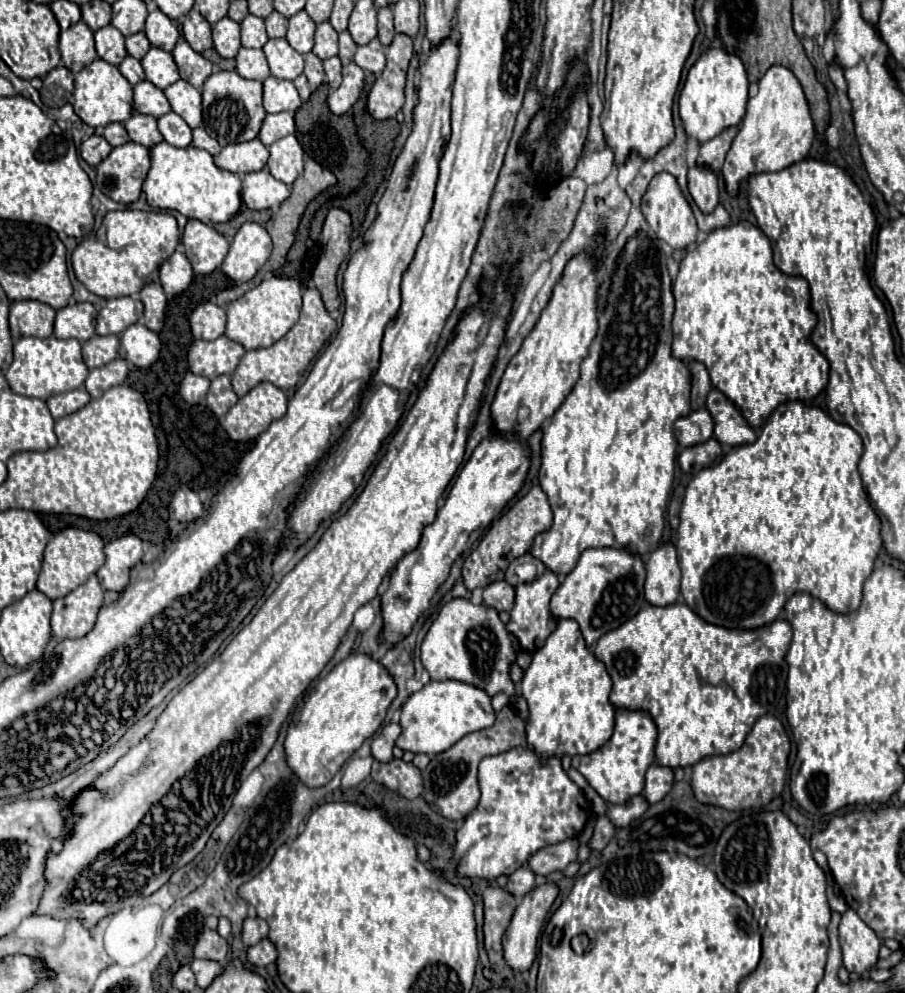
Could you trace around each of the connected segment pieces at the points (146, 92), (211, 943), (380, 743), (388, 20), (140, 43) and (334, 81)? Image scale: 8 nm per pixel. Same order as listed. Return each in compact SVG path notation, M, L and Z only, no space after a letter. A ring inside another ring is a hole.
M140 81L134 87L134 111L158 119L170 111L170 103L162 89L152 85L150 81Z
M204 931L198 937L194 947L194 957L226 963L226 955L228 955L228 943L224 937L218 935L218 931Z
M384 725L382 731L374 737L370 749L372 749L372 757L380 763L390 763L394 757L392 757L392 749L394 749L394 743L400 735L400 727L398 725Z
M382 7L378 11L378 39L384 47L388 47L394 39L394 25L392 25L392 11L390 7Z
M140 31L140 33L134 33L134 35L126 37L126 49L128 49L128 55L132 55L134 59L142 59L150 49L150 41Z
M330 57L324 61L324 71L326 71L326 81L332 89L336 89L342 81L342 65L338 57Z

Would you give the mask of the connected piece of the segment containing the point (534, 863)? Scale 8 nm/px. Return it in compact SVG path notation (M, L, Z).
M566 839L562 843L542 847L542 851L536 851L528 865L534 871L534 875L550 875L554 871L566 869L568 863L576 861L578 855L578 839Z

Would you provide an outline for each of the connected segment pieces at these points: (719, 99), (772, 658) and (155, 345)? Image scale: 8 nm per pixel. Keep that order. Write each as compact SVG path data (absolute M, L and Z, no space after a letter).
M710 49L702 55L688 71L686 83L682 87L678 107L680 119L684 123L686 139L696 143L706 143L724 131L738 127L746 115L748 101L748 79L742 61L736 55L728 55L722 49Z
M674 603L668 607L652 607L648 605L646 609L642 609L638 615L634 615L634 619L626 621L622 627L606 633L594 647L594 655L598 661L602 661L606 665L608 675L612 677L612 695L610 695L610 703L618 709L628 709L628 711L646 711L656 727L658 727L658 743L656 743L656 763L662 767L690 767L696 765L698 761L702 761L704 757L714 757L714 755L728 755L738 751L738 747L742 747L746 735L750 733L750 727L754 727L754 723L770 713L772 707L778 705L778 701L782 699L784 691L786 691L786 675L788 675L788 667L784 663L784 655L788 651L792 639L792 627L788 621L774 621L766 627L754 629L754 631L726 631L724 627L714 627L708 623L702 623L702 619L698 619L698 615L694 615L684 603Z
M142 323L130 325L120 337L120 357L136 367L150 367L160 353L160 339Z

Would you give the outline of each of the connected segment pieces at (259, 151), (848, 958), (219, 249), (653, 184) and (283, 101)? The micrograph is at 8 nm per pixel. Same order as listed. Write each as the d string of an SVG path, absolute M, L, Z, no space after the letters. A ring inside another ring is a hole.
M252 139L252 141L246 141L246 143L226 145L220 151L220 155L214 159L214 163L220 169L244 175L244 173L264 169L266 159L268 159L268 149L258 139Z
M848 909L840 921L840 947L844 955L844 967L848 973L862 975L870 971L878 961L880 939L876 933L856 915L856 911Z
M190 219L186 223L182 243L186 247L186 257L190 259L192 269L198 275L212 273L216 267L220 267L230 247L224 235L196 219Z
M658 173L650 181L650 187L648 187L646 195L642 197L642 213L644 213L646 221L648 221L648 225L652 227L656 239L668 243L670 247L674 247L678 251L696 245L696 239L698 239L696 219L692 215L692 209L690 209L688 201L684 199L676 179L670 173Z
M268 77L264 81L264 109L266 113L280 113L290 111L294 113L302 105L298 91L292 81Z

